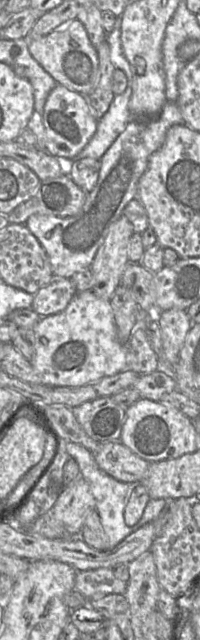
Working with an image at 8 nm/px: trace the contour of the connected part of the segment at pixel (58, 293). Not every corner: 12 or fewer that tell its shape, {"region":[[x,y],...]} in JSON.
{"region":[[54,278],[34,295],[41,317],[62,312],[77,291]]}

